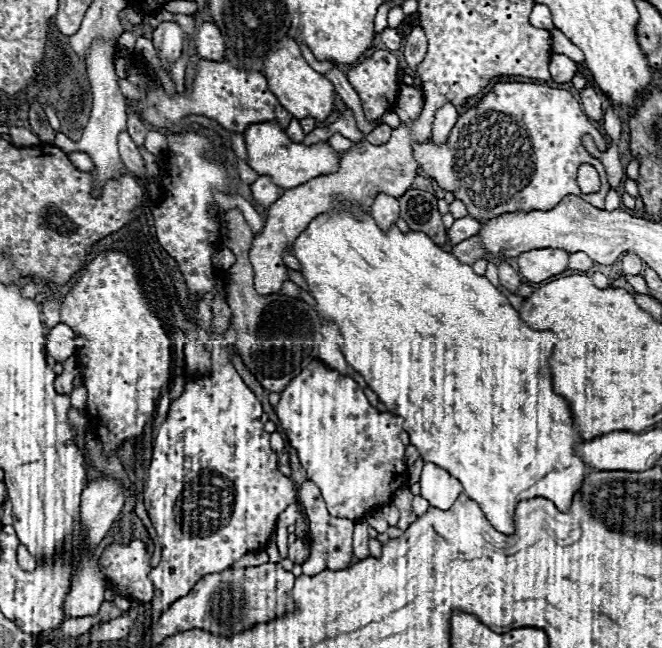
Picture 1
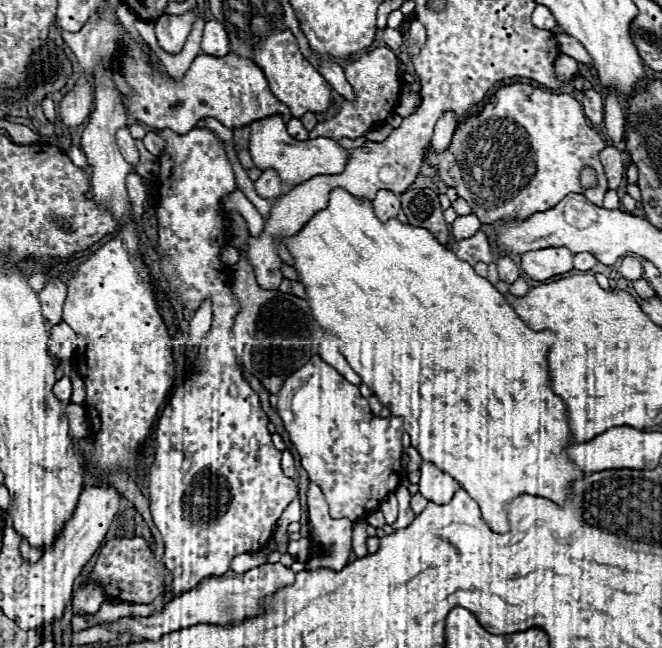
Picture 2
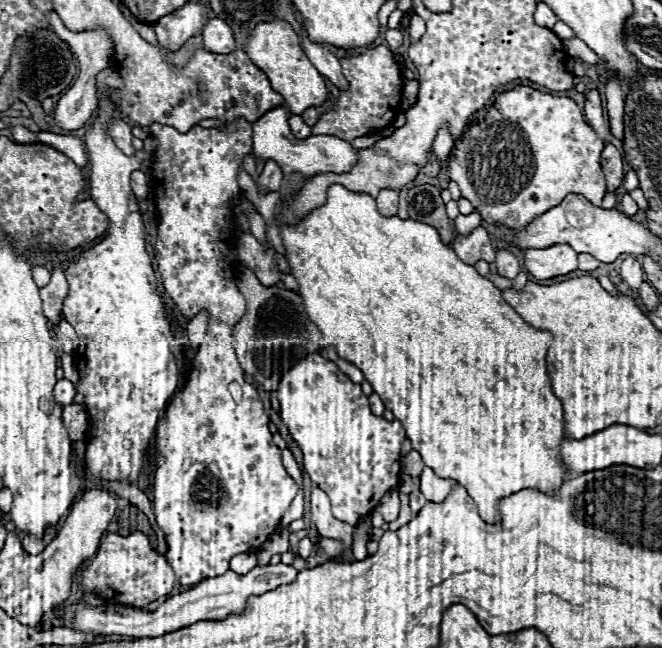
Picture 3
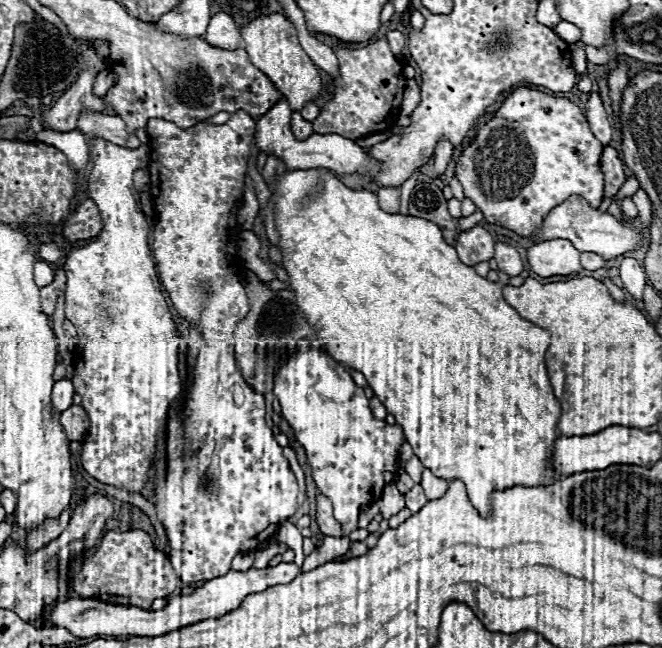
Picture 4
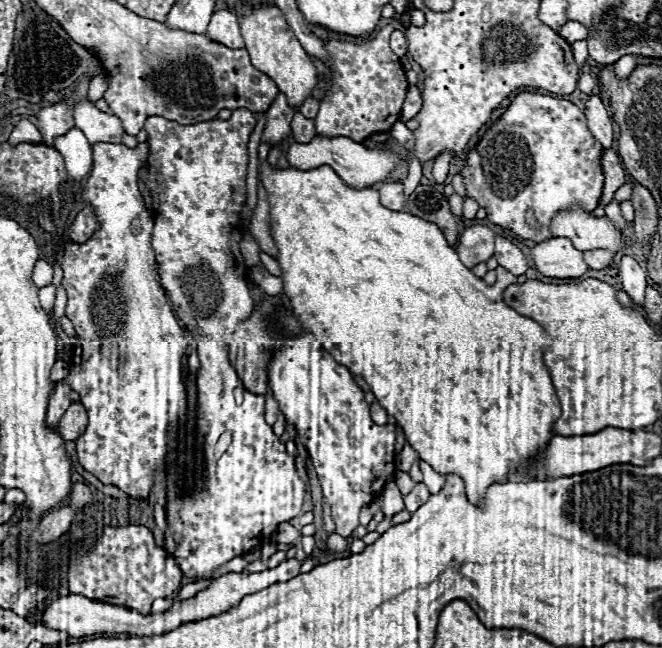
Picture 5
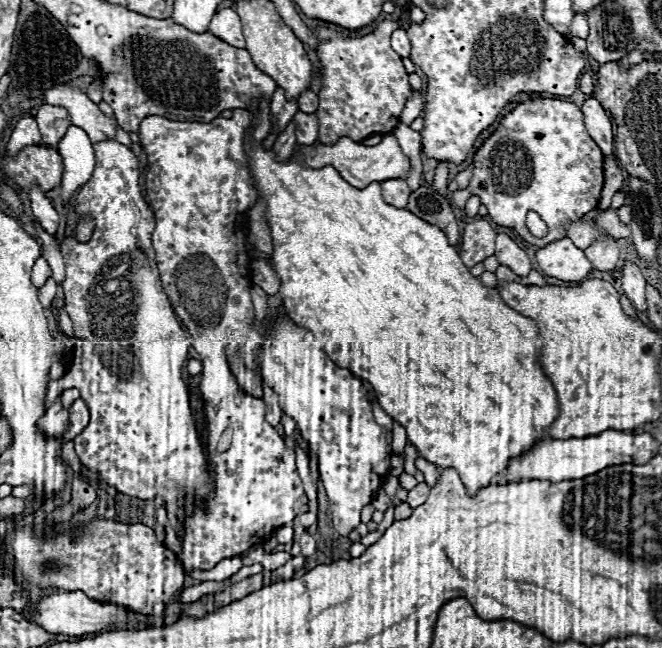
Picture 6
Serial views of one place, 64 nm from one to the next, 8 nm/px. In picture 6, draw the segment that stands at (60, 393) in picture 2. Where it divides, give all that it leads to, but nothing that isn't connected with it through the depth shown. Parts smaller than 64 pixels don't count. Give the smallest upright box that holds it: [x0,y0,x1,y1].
[38,396,68,438]

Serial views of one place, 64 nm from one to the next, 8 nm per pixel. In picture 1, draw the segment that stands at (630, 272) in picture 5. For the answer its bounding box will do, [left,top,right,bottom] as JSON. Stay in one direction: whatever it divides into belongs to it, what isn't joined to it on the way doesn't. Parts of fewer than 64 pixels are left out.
[622,252,642,276]

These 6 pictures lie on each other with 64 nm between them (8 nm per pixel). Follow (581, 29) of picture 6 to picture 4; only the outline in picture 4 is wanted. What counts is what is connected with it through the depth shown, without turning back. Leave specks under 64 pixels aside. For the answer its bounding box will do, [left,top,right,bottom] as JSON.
[554,20,580,44]

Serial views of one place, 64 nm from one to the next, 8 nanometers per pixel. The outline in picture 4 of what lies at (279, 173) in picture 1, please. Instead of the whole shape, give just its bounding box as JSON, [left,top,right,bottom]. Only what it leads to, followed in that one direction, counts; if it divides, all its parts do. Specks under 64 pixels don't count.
[256,98,380,176]

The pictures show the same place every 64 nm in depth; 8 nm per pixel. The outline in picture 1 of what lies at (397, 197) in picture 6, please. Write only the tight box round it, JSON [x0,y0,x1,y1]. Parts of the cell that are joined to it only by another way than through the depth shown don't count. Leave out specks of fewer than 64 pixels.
[370,194,400,230]

